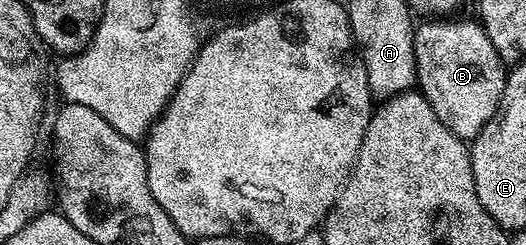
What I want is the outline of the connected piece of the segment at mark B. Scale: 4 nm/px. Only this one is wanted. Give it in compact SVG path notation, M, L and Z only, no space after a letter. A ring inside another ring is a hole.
M430 18L414 29L417 87L436 110L440 122L462 140L470 142L496 114L506 85L507 65L496 54L477 19Z

